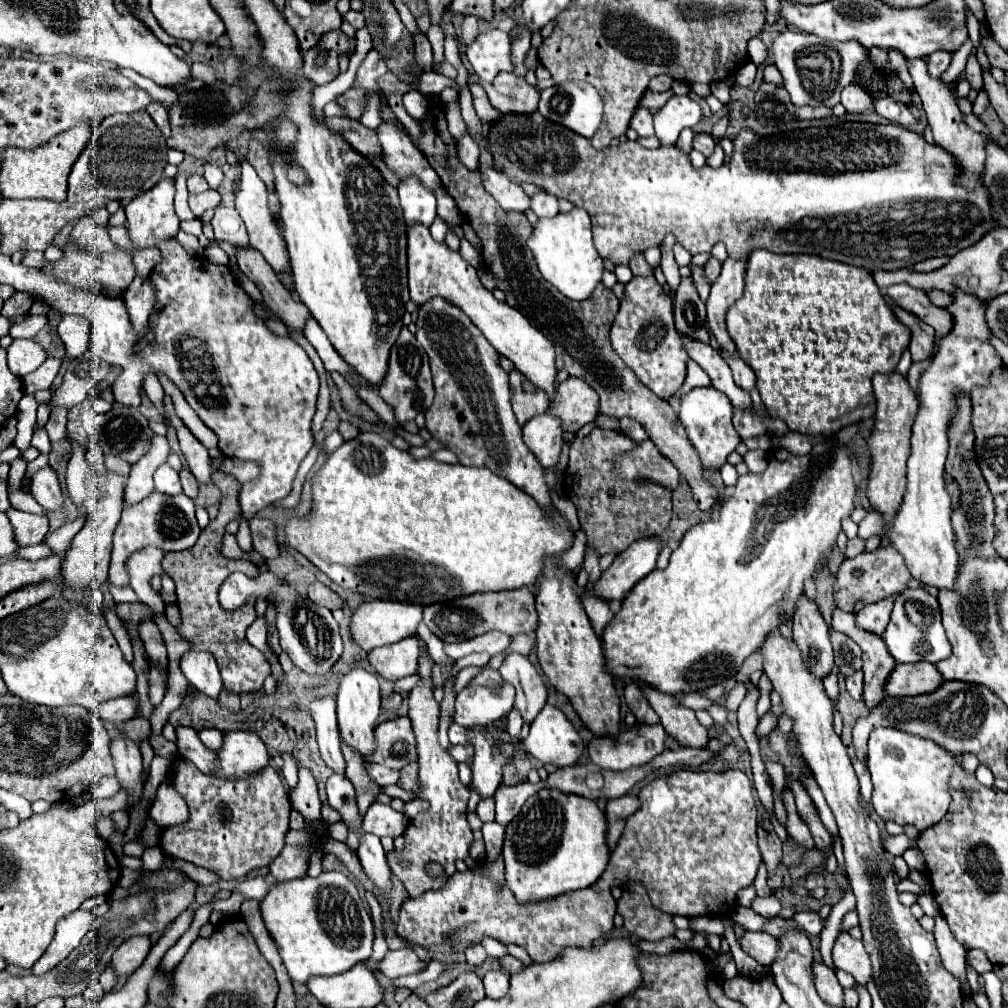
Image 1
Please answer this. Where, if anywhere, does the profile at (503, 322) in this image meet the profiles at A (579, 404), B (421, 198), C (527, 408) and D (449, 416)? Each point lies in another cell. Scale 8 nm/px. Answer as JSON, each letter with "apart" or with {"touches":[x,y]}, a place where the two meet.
{"A":{"touches":[556,392]},"B":{"touches":[418,226]},"C":{"touches":[533,384]},"D":{"touches":[468,317]}}

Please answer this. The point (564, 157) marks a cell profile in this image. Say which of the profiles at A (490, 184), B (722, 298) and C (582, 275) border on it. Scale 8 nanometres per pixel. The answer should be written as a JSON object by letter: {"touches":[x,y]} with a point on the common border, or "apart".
{"A":{"touches":[506,175]},"B":{"touches":[736,260]},"C":{"touches":[592,230]}}

